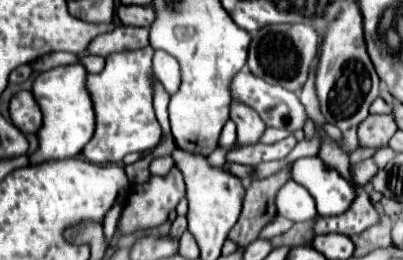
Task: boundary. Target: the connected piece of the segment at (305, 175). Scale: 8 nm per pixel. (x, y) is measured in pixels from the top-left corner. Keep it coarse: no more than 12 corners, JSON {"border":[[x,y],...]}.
{"border":[[318,156],[292,162],[290,176],[320,216],[342,214],[354,188]]}

